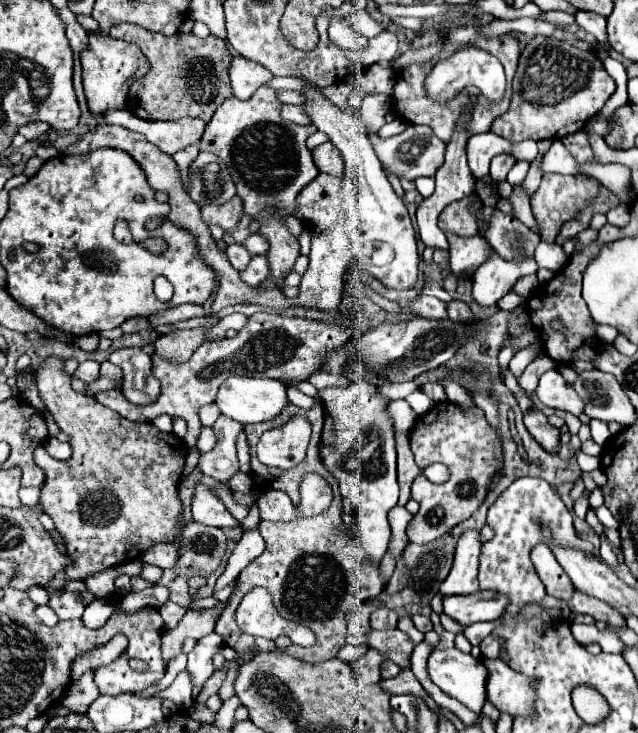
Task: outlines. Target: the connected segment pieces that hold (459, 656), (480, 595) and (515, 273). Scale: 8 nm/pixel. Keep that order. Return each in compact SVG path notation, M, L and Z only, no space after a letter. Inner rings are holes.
M435 648L429 656L429 662L427 662L427 670L429 670L429 676L433 680L433 684L437 684L447 696L451 698L457 698L461 704L465 704L469 710L473 710L475 714L481 712L483 704L485 704L485 682L487 682L487 668L483 664L483 660L477 660L473 658L471 654L463 654L461 650L457 648L445 648L445 650L439 650Z
M475 592L471 596L443 598L443 612L463 628L475 622L487 622L501 616L507 606L507 598L495 592Z
M495 254L473 276L473 300L483 308L497 306L497 302L513 288L517 278L527 274L537 274L537 262L533 258L505 262Z

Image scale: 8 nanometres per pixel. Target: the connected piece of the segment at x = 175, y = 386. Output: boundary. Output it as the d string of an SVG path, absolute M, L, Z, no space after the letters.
M257 312L251 318L247 318L245 328L239 330L235 338L225 338L211 344L201 344L191 360L183 364L171 364L157 354L151 355L153 375L161 382L161 394L157 402L147 404L143 408L137 408L131 404L121 390L107 390L99 392L95 400L117 414L121 414L127 420L139 420L139 422L151 422L159 414L169 416L181 416L187 422L187 436L185 443L191 450L197 449L197 439L201 434L201 422L197 416L197 410L213 402L217 398L217 390L223 380L229 376L249 376L249 378L277 378L285 382L287 386L307 380L311 374L319 372L319 368L327 362L329 354L343 346L351 332L355 332L355 326L345 324L323 324L323 322L311 322L303 318L285 318L279 314L265 314Z

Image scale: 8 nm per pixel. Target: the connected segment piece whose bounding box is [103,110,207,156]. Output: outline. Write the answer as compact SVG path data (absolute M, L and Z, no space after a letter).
M107 110L103 114L107 124L121 124L129 130L141 132L151 144L155 144L161 152L173 156L175 152L199 144L205 122L199 118L179 118L171 122L153 122L153 120L141 120L135 114L127 110Z

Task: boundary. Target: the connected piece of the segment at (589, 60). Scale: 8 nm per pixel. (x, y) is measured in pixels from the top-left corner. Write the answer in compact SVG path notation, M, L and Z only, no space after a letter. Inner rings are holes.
M535 36L519 56L519 66L513 78L513 96L511 106L505 114L495 118L491 130L509 140L509 142L523 142L523 140L559 140L567 134L583 130L585 122L589 122L609 100L615 92L615 80L605 72L603 62L597 58L595 52L585 52L575 48L571 42L557 40L553 36Z

